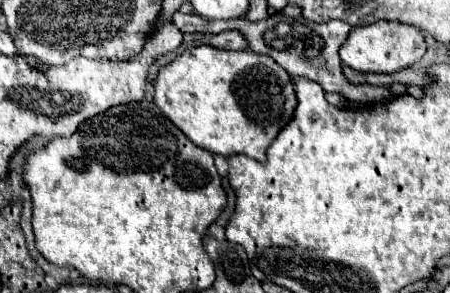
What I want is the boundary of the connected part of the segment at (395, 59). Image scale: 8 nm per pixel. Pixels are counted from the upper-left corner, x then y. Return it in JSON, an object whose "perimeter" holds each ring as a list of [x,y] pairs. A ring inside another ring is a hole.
{"perimeter":[[[377,21],[365,27],[353,27],[347,41],[341,45],[339,57],[345,65],[355,71],[373,71],[373,73],[395,73],[417,63],[427,51],[423,33],[405,23],[397,21]]]}

